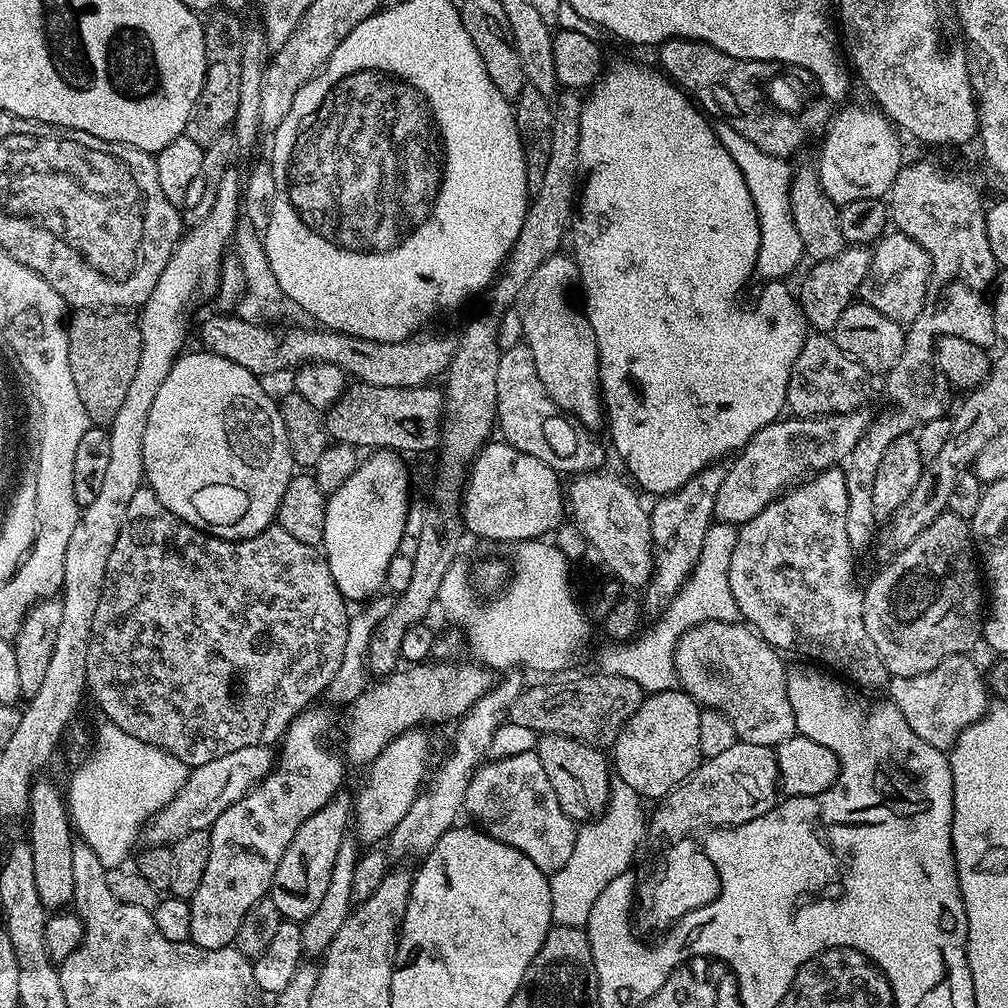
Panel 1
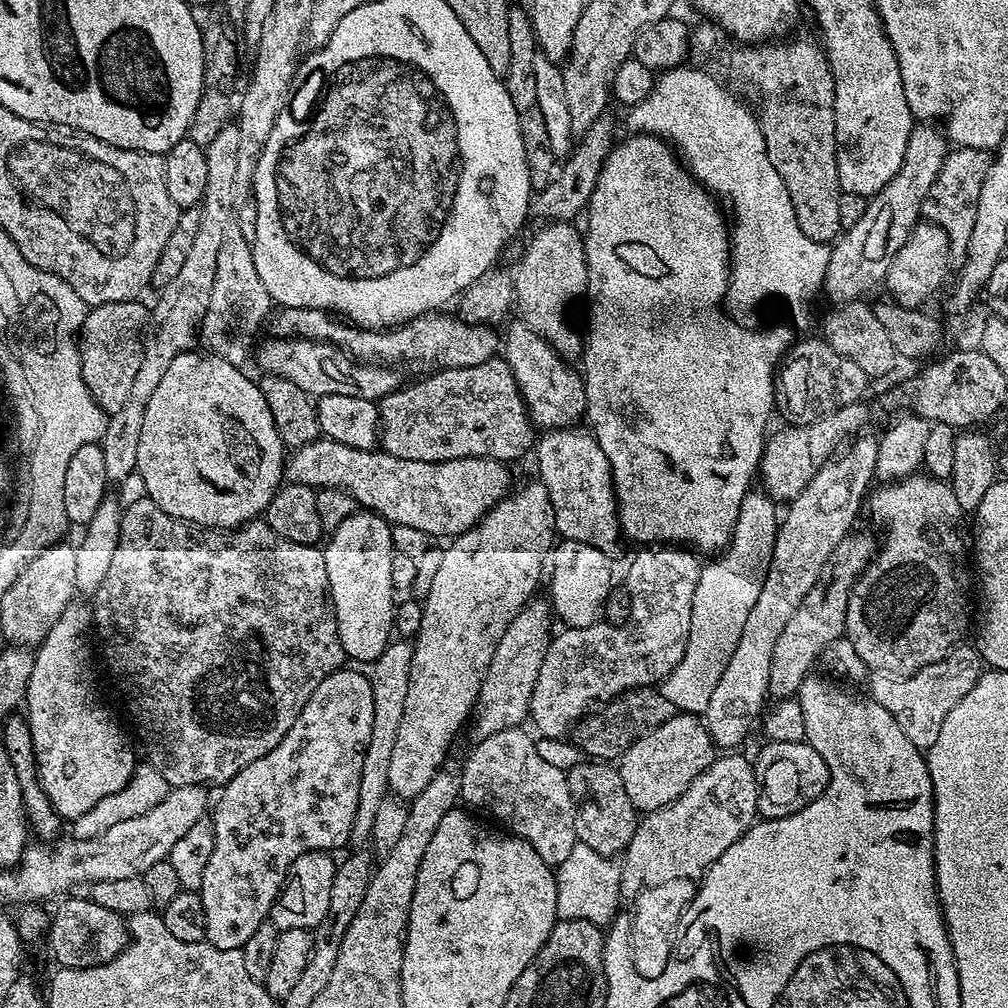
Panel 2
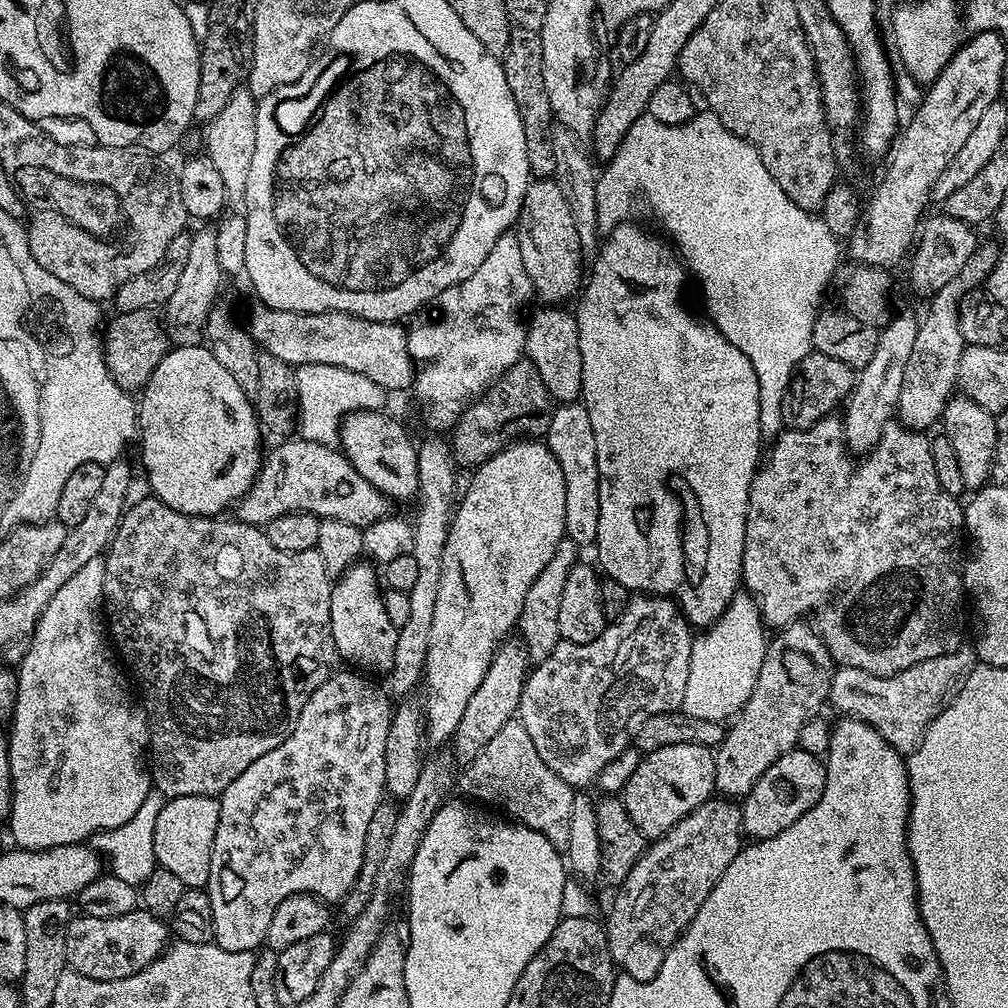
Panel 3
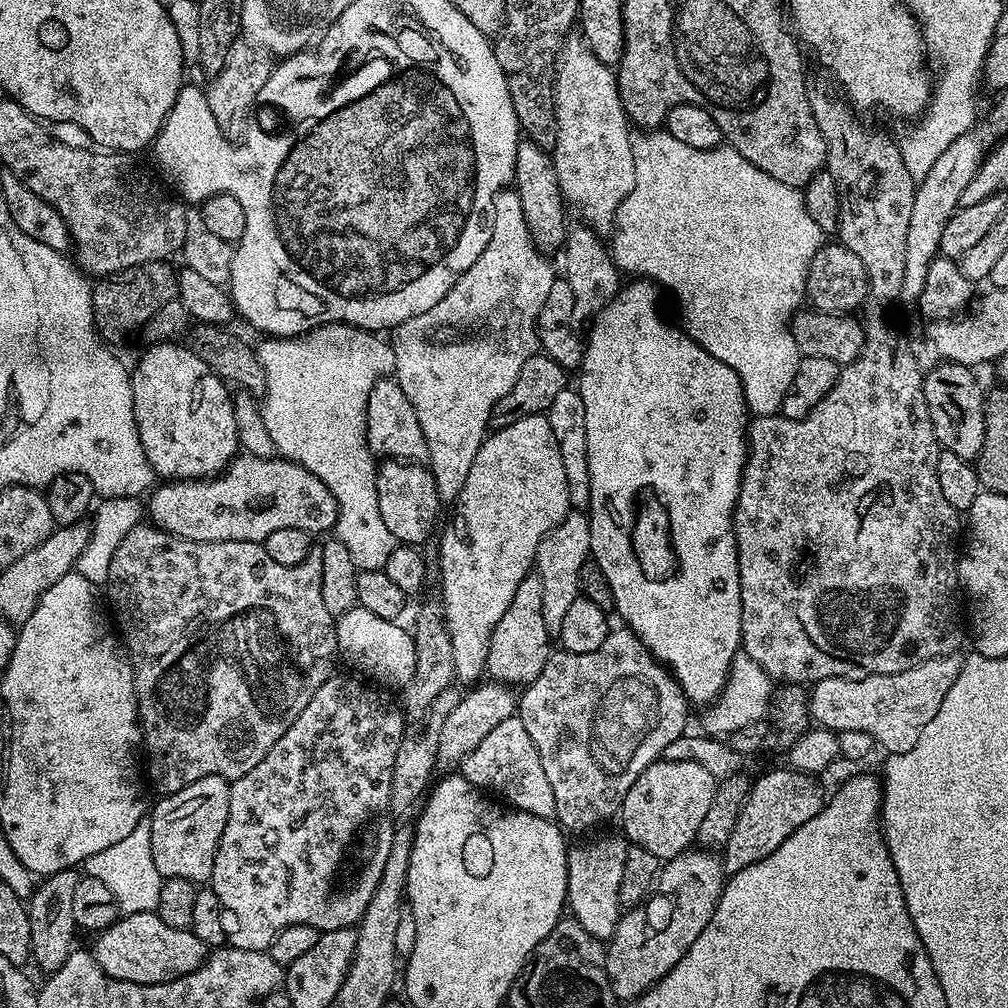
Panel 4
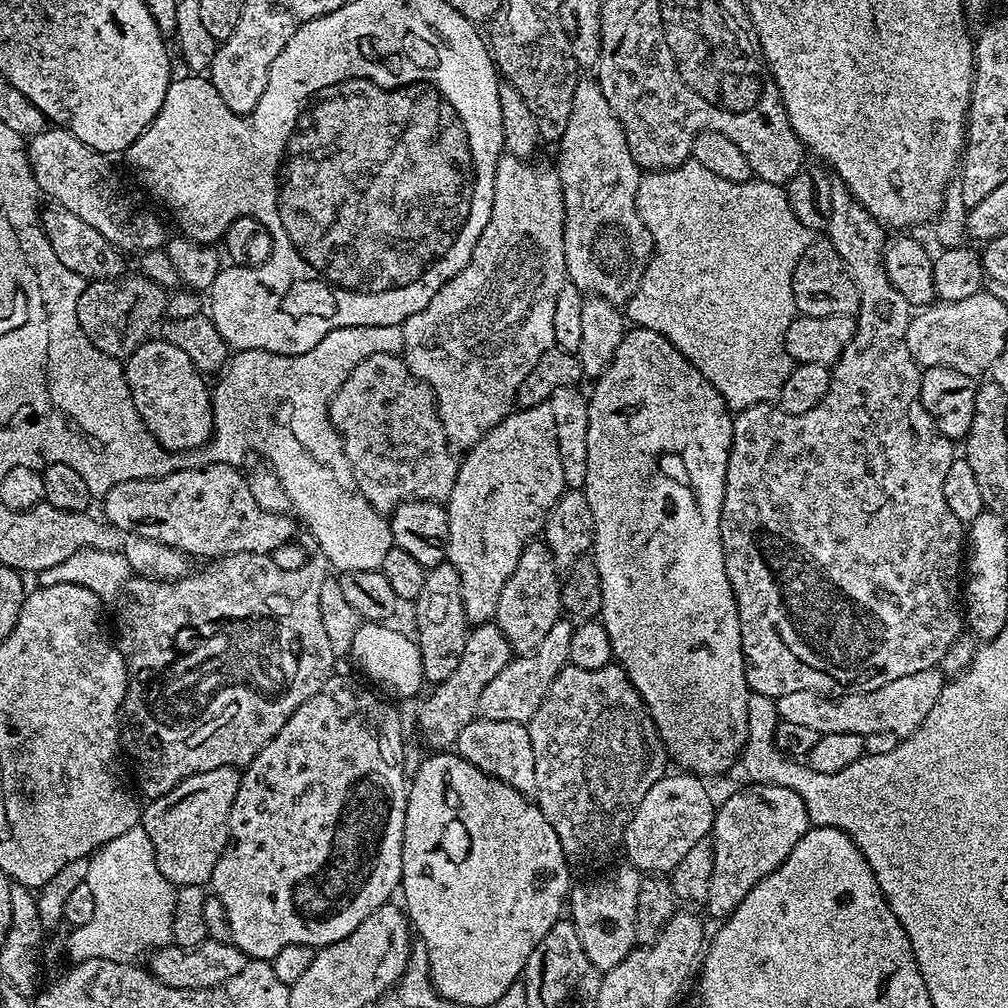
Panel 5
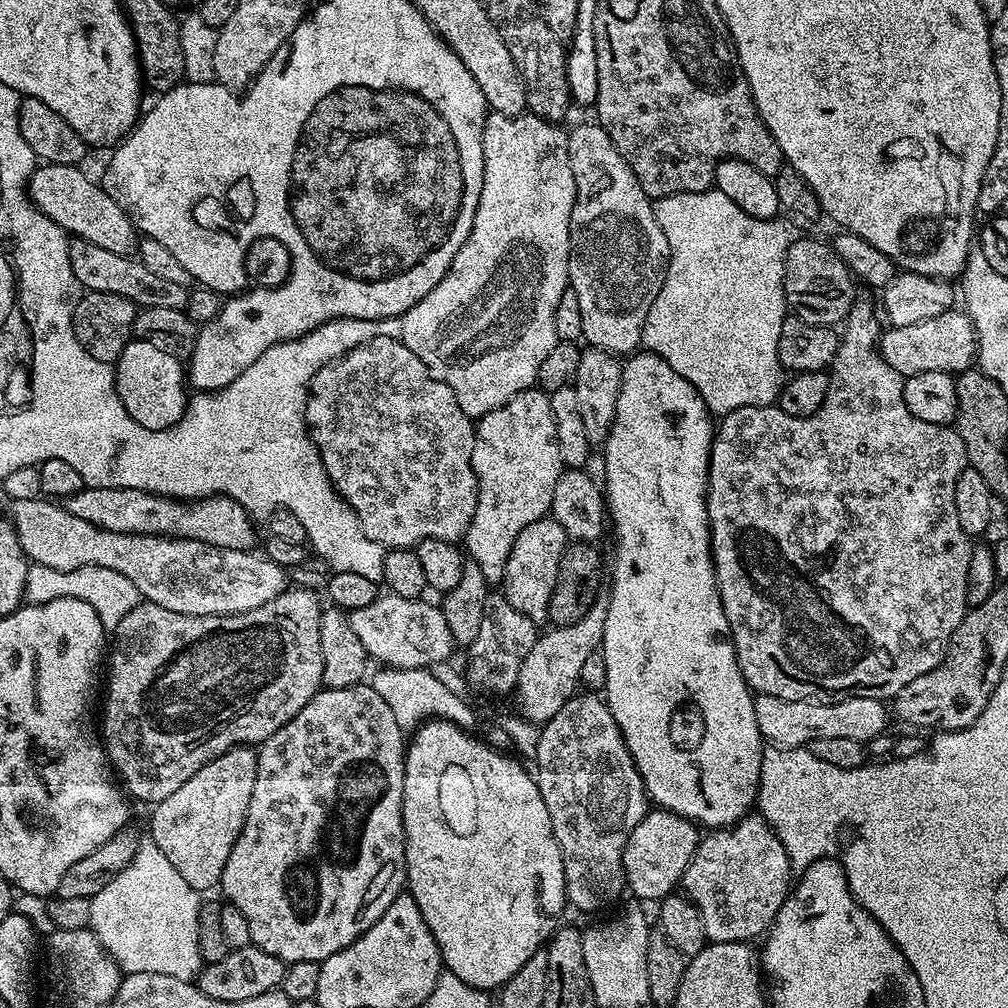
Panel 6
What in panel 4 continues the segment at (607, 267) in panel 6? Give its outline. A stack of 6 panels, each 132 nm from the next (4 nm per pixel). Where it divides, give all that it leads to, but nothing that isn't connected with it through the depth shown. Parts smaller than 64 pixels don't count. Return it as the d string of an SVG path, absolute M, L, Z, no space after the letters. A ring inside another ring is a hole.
M576 34L569 35L564 41L564 47L556 62L556 85L554 86L554 110L556 111L556 146L551 149L550 155L554 162L554 170L558 174L558 182L560 189L564 195L565 201L569 205L576 207L576 212L581 216L583 223L591 228L597 234L608 234L613 231L616 222L616 211L618 206L630 194L630 190L634 190L636 185L636 175L634 174L634 154L632 153L633 133L628 132L630 129L630 121L628 115L624 113L624 107L620 101L620 87L616 85L616 72L609 65L599 60L593 52L588 51L588 45L583 39L580 40Z

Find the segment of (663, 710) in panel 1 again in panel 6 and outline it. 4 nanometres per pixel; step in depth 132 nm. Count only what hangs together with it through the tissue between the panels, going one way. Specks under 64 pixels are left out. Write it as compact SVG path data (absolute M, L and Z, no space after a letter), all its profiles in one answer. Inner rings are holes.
M650 810L634 826L622 854L624 882L629 893L633 892L640 900L659 902L665 896L677 891L683 881L686 866L694 858L694 850L699 846L702 832L692 821L682 818L673 812Z

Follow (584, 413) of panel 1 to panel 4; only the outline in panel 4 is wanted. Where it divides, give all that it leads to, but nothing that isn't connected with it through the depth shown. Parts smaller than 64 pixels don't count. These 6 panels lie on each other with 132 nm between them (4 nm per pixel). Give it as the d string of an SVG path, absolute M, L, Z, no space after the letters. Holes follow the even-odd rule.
M521 139L516 151L516 175L514 177L514 191L522 202L522 210L526 214L526 226L532 235L532 241L537 248L545 254L563 249L566 227L564 228L564 208L566 201L558 174L554 170L554 162L551 155L545 149L537 146L530 139Z

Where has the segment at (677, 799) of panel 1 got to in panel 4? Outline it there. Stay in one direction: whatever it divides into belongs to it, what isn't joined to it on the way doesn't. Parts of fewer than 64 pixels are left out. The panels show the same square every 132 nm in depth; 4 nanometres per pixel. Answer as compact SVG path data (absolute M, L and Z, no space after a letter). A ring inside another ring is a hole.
M689 850L661 867L658 887L642 908L648 919L648 932L636 932L637 913L628 910L621 915L612 939L606 944L604 968L617 1001L631 1002L639 998L678 966L686 950L694 946L698 934L714 918L725 883L723 859L712 850Z

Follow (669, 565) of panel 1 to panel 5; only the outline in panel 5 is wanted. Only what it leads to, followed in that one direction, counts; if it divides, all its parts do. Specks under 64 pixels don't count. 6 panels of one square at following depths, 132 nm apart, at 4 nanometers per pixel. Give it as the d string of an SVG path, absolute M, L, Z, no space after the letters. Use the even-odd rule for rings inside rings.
M613 662L598 670L584 670L569 663L554 678L542 706L538 706L527 725L530 746L534 746L538 803L542 814L546 814L546 822L554 826L564 855L604 856L611 848L619 849L638 802L666 774L666 749L660 731L623 668Z

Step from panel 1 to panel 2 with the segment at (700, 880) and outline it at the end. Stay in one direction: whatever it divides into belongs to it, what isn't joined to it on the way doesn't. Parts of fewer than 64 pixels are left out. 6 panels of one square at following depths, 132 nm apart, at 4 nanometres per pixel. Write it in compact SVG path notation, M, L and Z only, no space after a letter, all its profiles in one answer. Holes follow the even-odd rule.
M671 880L670 882L646 886L636 894L631 913L630 948L634 968L644 978L658 978L666 970L672 955L673 936L679 927L683 913L696 894L697 885L691 880Z

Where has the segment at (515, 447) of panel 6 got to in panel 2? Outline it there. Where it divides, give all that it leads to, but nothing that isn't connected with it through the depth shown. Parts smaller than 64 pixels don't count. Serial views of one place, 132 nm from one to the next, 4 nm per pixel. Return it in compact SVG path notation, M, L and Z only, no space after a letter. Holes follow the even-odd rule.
M532 478L529 484L518 488L509 491L474 527L449 543L452 545L441 554L436 564L428 593L422 596L422 630L418 630L414 637L410 690L406 690L406 707L398 726L398 738L394 738L394 754L390 754L388 787L391 795L397 798L411 802L430 786L430 778L444 767L449 759L448 747L452 739L473 715L476 699L482 690L482 678L490 666L490 658L494 658L498 642L502 642L502 634L506 634L506 626L510 626L510 622L514 622L516 615L533 599L535 592L532 591L539 584L541 587L542 573L558 536L554 506L546 486L539 479Z

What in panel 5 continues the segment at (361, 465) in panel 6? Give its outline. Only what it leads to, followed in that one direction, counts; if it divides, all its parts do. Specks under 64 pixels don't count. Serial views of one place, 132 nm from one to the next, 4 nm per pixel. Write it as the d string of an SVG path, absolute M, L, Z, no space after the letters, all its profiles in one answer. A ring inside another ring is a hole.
M391 352L373 354L366 358L342 382L336 397L328 408L328 417L340 436L346 458L354 470L354 478L360 489L382 514L391 514L399 504L414 500L447 501L454 490L456 475L460 469L457 453L450 447L440 415L436 413L436 398L428 385L406 367L399 355Z

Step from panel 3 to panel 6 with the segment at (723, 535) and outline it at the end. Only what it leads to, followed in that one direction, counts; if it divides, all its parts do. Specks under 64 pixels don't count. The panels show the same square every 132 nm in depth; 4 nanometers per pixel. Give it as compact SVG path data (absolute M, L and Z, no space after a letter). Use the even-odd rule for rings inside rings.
M647 350L637 351L629 355L623 361L623 365L622 390L618 390L616 422L602 445L604 451L602 491L611 527L612 524L616 527L616 561L610 564L612 596L607 597L608 614L602 645L606 662L606 682L602 692L606 697L610 714L614 714L614 722L618 722L618 730L642 774L642 782L648 791L649 801L657 809L678 814L705 829L726 828L729 824L737 824L742 817L749 815L757 803L766 741L758 730L758 718L754 714L754 693L744 680L742 670L738 666L738 658L732 645L732 631L722 610L722 598L716 585L716 567L712 561L712 539L708 529L706 493L708 459L712 453L714 439L714 416L709 412L706 402L702 402L698 390L694 390L694 386L690 386L690 382L686 382L682 374L670 370L668 363L654 353Z

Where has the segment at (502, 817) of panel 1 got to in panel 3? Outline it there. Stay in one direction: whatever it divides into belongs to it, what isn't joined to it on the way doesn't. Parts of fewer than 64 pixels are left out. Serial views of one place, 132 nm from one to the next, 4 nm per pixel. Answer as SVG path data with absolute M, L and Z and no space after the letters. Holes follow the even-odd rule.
M514 718L502 726L502 730L498 730L498 734L486 742L484 749L474 759L467 761L465 768L468 769L458 776L458 788L460 784L465 797L481 805L509 812L504 814L515 823L538 830L538 834L550 838L552 845L558 849L567 849L577 793L565 780L558 778L558 774L554 774L546 762L542 762L534 741L530 739L530 734L526 734L526 726L522 726L519 719Z

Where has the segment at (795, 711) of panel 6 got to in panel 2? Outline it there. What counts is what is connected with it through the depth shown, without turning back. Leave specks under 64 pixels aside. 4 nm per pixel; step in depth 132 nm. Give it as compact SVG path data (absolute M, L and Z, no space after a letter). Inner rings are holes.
M964 642L946 658L913 672L911 676L893 678L888 674L873 675L867 681L867 691L873 700L886 706L886 710L894 714L894 722L902 726L902 734L906 734L906 738L910 738L916 748L926 750L934 746L934 742L938 742L938 734L942 734L942 722L946 722L946 714L950 714L950 710L954 710L954 706L958 706L958 702L962 702L962 698L970 694L981 671L979 651Z

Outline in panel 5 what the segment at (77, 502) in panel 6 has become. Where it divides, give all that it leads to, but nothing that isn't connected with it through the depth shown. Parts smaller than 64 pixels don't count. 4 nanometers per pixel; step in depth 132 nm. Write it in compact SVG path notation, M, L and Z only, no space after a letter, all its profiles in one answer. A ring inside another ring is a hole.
M205 463L204 468L185 466L176 472L159 476L153 480L131 480L114 486L103 493L104 516L113 529L121 528L124 534L144 536L159 544L176 548L192 556L231 556L233 552L263 552L271 554L278 546L297 534L292 525L291 515L271 513L264 510L251 492L250 480L240 473L241 469L234 464Z

